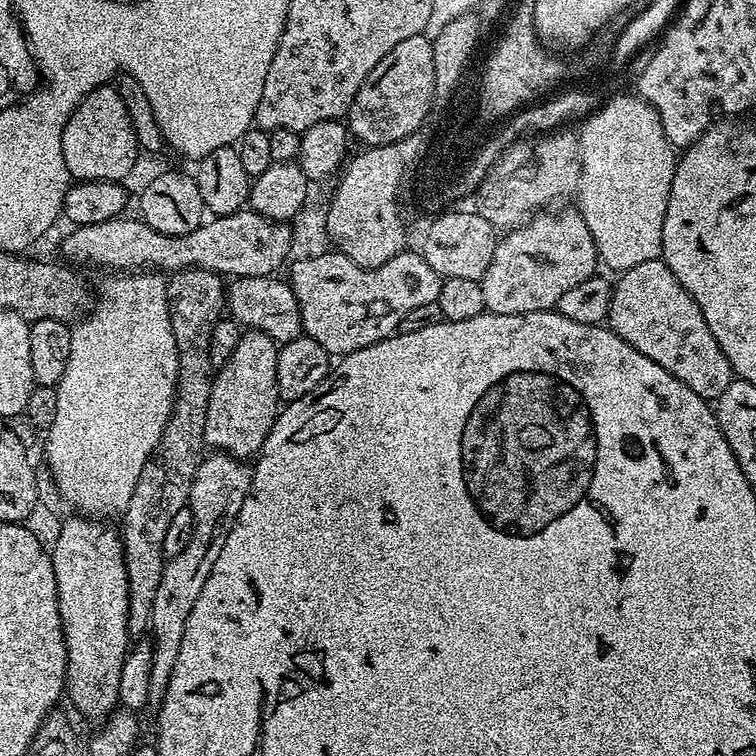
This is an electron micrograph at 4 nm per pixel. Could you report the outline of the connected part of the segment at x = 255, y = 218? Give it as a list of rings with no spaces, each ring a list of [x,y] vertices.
[[[241,210],[225,216],[212,216],[205,219],[190,234],[185,236],[171,236],[154,230],[139,218],[117,218],[98,222],[94,226],[76,226],[72,233],[61,242],[60,248],[64,251],[63,259],[69,265],[93,264],[96,268],[109,268],[112,274],[171,274],[181,272],[187,268],[201,268],[216,272],[222,278],[258,278],[259,276],[271,276],[279,273],[284,259],[293,255],[292,228],[287,223],[277,222],[266,218],[262,214],[251,210]]]

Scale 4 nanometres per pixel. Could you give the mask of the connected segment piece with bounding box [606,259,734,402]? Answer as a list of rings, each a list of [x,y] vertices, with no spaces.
[[[663,259],[642,262],[615,277],[606,324],[622,342],[630,342],[638,354],[646,354],[650,362],[658,362],[678,382],[686,382],[703,400],[715,402],[734,378],[722,346],[714,342],[702,310],[698,310],[698,302],[674,278]]]

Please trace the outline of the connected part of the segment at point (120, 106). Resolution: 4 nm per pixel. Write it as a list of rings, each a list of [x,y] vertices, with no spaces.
[[[105,86],[95,88],[82,100],[70,116],[66,130],[62,132],[62,158],[66,158],[68,175],[73,181],[81,180],[114,180],[127,181],[127,176],[136,168],[136,155],[141,155],[142,149],[136,143],[134,126],[130,122],[130,114],[126,114],[126,102],[116,93],[115,87]]]

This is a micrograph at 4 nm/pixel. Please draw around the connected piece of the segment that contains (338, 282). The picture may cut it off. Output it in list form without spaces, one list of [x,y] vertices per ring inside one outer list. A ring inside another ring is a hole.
[[[331,250],[321,256],[309,256],[300,261],[302,261],[301,264],[293,266],[292,276],[290,275],[290,283],[294,290],[294,298],[298,298],[298,306],[300,307],[300,326],[303,335],[314,338],[314,342],[318,342],[318,346],[322,346],[322,350],[326,350],[329,357],[332,358],[349,356],[354,350],[362,350],[374,342],[385,340],[387,336],[396,335],[402,318],[406,318],[406,314],[410,314],[410,310],[416,309],[417,306],[426,306],[426,302],[436,302],[442,283],[442,277],[438,274],[434,274],[434,270],[430,270],[430,262],[426,262],[419,251],[411,252],[411,250],[405,250],[400,252],[394,258],[390,258],[390,262],[386,262],[377,268],[363,268],[362,266],[358,266],[350,258],[346,258],[346,254],[342,254],[339,250]]]

